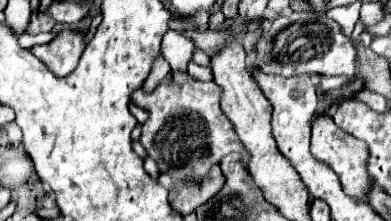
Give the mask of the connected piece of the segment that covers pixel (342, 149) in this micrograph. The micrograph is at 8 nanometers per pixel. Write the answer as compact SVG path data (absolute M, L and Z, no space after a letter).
M317 115L313 119L313 131L311 131L311 153L315 159L329 165L339 175L347 195L351 195L353 199L365 201L365 203L369 201L367 195L369 195L369 189L373 187L373 179L369 177L369 171L367 171L369 147L365 141L357 141L357 139L345 135L345 131L341 131L335 125L331 115Z

